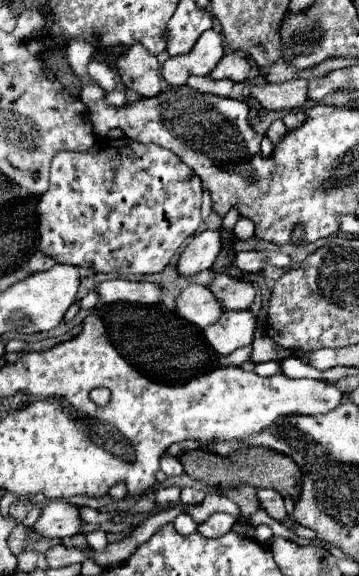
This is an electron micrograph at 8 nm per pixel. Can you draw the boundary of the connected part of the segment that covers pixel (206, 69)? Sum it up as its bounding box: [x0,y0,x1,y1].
[161,31,223,85]

